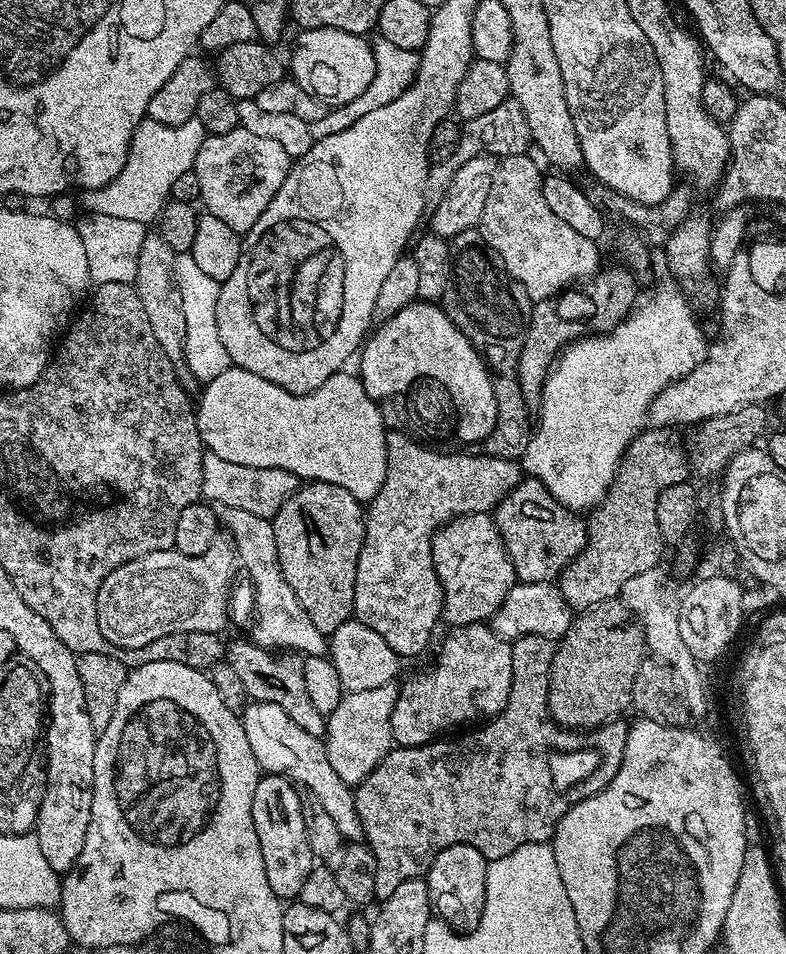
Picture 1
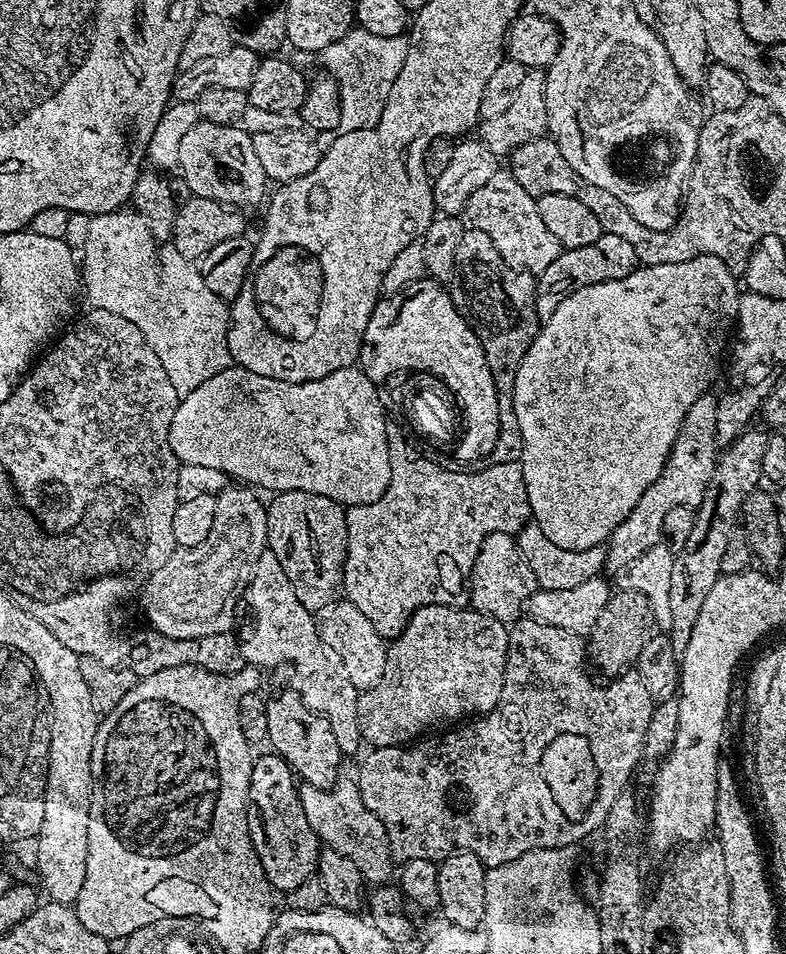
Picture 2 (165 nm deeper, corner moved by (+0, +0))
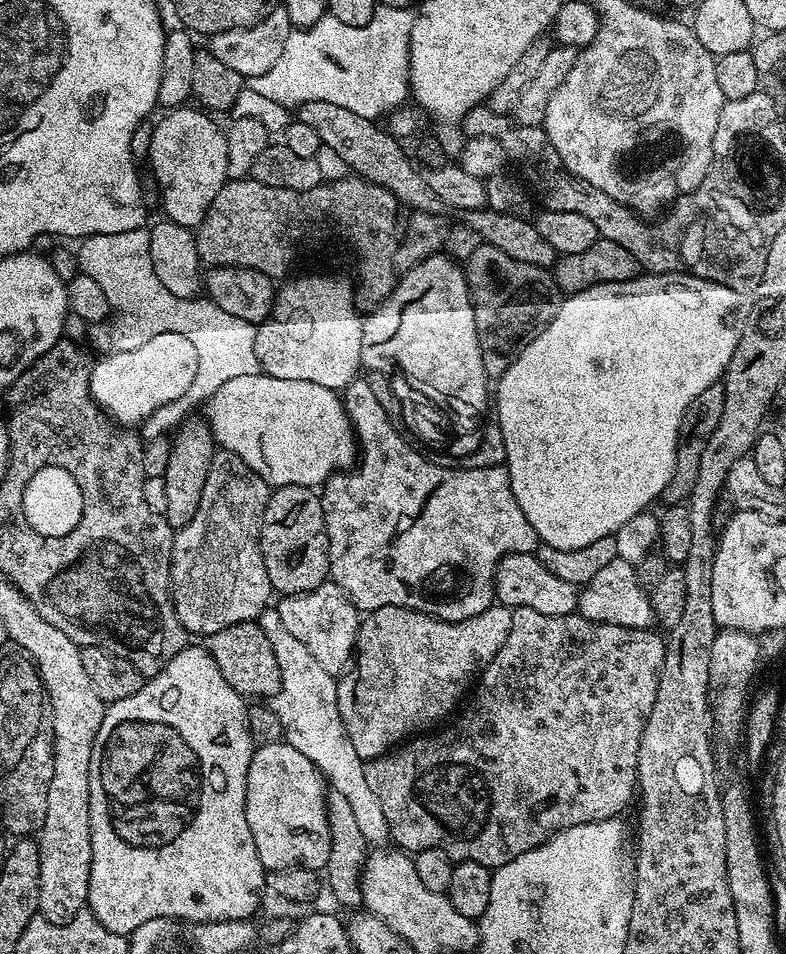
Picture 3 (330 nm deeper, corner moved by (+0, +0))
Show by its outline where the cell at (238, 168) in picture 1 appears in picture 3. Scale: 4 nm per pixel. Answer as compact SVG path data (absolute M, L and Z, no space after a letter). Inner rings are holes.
M181 106L163 115L160 121L155 121L146 160L152 163L152 176L160 187L163 215L180 226L195 230L218 190L229 181L226 132L212 121L215 119L207 111L196 106Z

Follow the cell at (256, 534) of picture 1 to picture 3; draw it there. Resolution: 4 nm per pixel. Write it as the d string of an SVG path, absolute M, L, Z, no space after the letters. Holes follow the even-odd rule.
M269 606L258 618L258 623L266 638L270 638L270 646L274 646L274 658L278 658L280 671L280 689L271 697L270 706L274 714L282 721L284 740L294 750L306 754L310 762L323 774L333 791L342 794L346 802L350 802L350 811L358 821L358 827L368 839L369 845L380 846L383 840L389 839L386 814L382 814L382 806L366 783L365 760L350 742L346 734L346 726L342 720L338 695L336 696L337 677L332 676L314 659L314 654L282 626L282 618L275 607Z

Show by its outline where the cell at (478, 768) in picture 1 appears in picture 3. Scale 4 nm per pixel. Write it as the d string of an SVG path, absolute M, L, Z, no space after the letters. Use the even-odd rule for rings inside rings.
M513 608L513 609L512 609L512 621L511 621L511 622L510 622L510 634L509 634L509 636L508 636L508 637L506 637L506 642L502 642L502 650L498 650L498 654L494 654L494 658L493 658L493 659L492 659L492 660L491 660L491 662L489 662L489 664L488 664L488 665L486 665L486 666L485 666L485 667L484 667L484 671L483 671L483 672L481 672L481 673L480 673L480 675L479 675L479 677L478 677L478 683L477 683L477 684L476 684L476 685L475 685L475 688L476 688L476 687L477 687L477 688L476 688L476 693L474 693L474 694L473 694L473 696L472 696L472 701L470 701L470 700L471 700L471 696L470 696L470 699L469 699L469 700L468 700L468 701L467 701L467 704L468 704L468 703L469 703L469 704L468 704L468 709L466 709L466 710L465 710L465 712L464 712L464 713L462 713L462 714L461 714L461 716L460 716L460 717L458 717L458 718L457 718L457 720L456 720L456 721L454 721L454 722L453 722L453 724L452 724L452 725L450 725L450 726L449 726L449 728L444 728L444 729L442 729L442 730L441 730L441 732L440 732L440 733L438 733L438 734L437 734L437 736L428 736L428 735L432 735L432 734L420 734L420 735L417 735L417 736L416 736L416 737L415 737L415 738L412 738L412 739L409 739L409 740L408 740L408 741L407 741L407 742L405 742L405 743L403 743L403 744L401 744L401 745L399 745L399 746L397 746L397 747L395 747L395 748L393 748L393 749L392 749L392 751L391 751L391 752L385 752L385 753L384 753L384 755L382 755L382 756L379 756L379 757L378 757L378 758L374 758L374 759L373 759L373 760L370 760L370 761L367 761L367 763L365 763L365 766L364 766L364 769L365 769L365 770L366 770L366 783L368 783L368 784L369 784L369 785L370 785L370 790L374 790L374 795L376 795L376 797L377 797L377 798L378 798L378 803L380 803L380 805L381 805L381 806L382 806L382 814L386 814L386 822L387 822L387 823L388 823L388 834L389 834L389 837L390 837L390 840L391 840L391 843L393 843L393 842L394 842L394 843L396 843L396 844L393 844L393 845L395 845L395 847L396 847L396 848L397 848L397 849L400 849L400 850L403 850L403 851L405 851L405 852L407 852L407 853L409 853L409 854L415 854L415 853L417 853L417 852L421 852L421 851L422 851L422 850L442 850L442 851L443 851L443 852L444 852L444 853L445 853L445 854L446 854L446 855L448 855L448 859L449 859L449 860L451 860L451 861L453 861L453 862L459 862L459 861L462 861L462 860L469 860L469 861L470 861L470 862L478 862L478 863L479 863L479 864L481 864L481 865L482 865L482 866L486 866L486 867L487 867L487 868L488 868L488 869L490 869L490 870L494 870L494 869L496 869L496 868L497 868L497 867L498 867L498 866L506 866L506 862L514 862L514 858L518 858L518 854L526 854L526 850L534 850L534 849L535 849L535 848L537 848L537 847L538 847L538 846L542 846L542 845L543 845L543 844L545 844L545 843L546 843L546 841L547 841L547 840L548 840L548 839L550 839L550 838L551 838L551 837L552 837L552 836L556 836L556 835L557 835L557 834L558 834L558 833L559 833L559 832L561 832L561 831L562 831L562 830L566 830L566 829L567 829L567 828L569 828L569 827L570 827L570 826L582 826L582 825L583 825L583 824L589 824L589 823L590 823L590 822L598 822L598 821L599 821L599 820L615 820L615 819L617 819L617 817L619 817L619 816L620 816L620 815L621 815L621 813L620 813L620 811L622 811L622 810L623 810L623 808L624 808L624 807L626 807L626 806L627 806L627 804L628 804L628 803L630 803L630 802L631 802L631 800L632 800L632 803L633 803L633 800L634 800L634 793L635 793L635 792L636 792L636 791L637 791L637 788L638 788L638 785L637 785L637 782L636 782L636 767L637 767L637 766L638 766L638 750L639 750L639 749L640 749L640 743L641 743L641 742L642 742L642 730L643 730L643 729L644 729L644 727L645 727L645 726L646 726L646 722L647 722L647 721L648 721L648 719L649 719L649 718L650 718L650 710L651 710L651 709L652 709L652 707L653 707L653 706L654 706L654 694L658 694L658 678L659 678L659 677L660 677L660 671L661 671L661 670L662 670L662 662L663 662L663 661L664 661L664 640L663 640L663 639L661 639L661 637L659 637L659 638L658 638L658 637L656 637L656 636L655 636L655 634L654 634L654 633L655 633L655 631L652 631L652 630L649 630L649 629L646 629L646 628L627 628L627 627L626 627L626 626L614 626L614 625L613 625L613 624L603 624L603 623L602 623L602 622L594 622L594 621L593 621L593 620L588 620L588 619L587 619L587 618L585 618L585 616L581 616L581 615L579 615L579 614L573 614L573 615L570 615L570 616L551 616L551 615L550 615L550 614L538 614L538 610L530 610L530 609L529 609L529 608Z

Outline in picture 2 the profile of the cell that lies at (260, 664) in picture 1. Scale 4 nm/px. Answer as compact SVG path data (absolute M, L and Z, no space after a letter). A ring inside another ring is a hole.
M291 690L278 693L273 700L267 701L267 706L267 743L272 744L271 751L282 757L303 783L315 788L335 786L342 776L342 753L338 738L334 738L334 730L330 730L330 722L326 722L326 718L322 718L318 713L310 711L300 695Z

